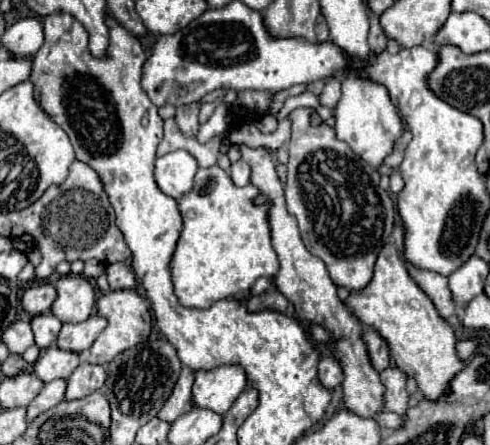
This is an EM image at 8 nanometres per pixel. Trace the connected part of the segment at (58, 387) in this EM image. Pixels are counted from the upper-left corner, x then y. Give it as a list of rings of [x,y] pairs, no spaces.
[[[55,379],[55,381],[47,383],[41,389],[41,393],[29,403],[29,407],[27,407],[27,421],[33,421],[43,411],[47,411],[47,409],[55,407],[57,403],[61,403],[63,395],[65,395],[65,381],[63,379]]]

